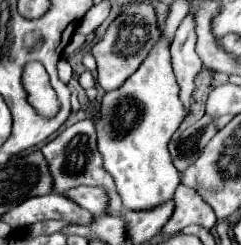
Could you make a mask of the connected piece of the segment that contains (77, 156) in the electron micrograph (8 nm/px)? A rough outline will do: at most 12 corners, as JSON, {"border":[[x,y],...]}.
{"border":[[91,119],[67,127],[41,151],[53,191],[109,187],[123,209],[101,163]]}

